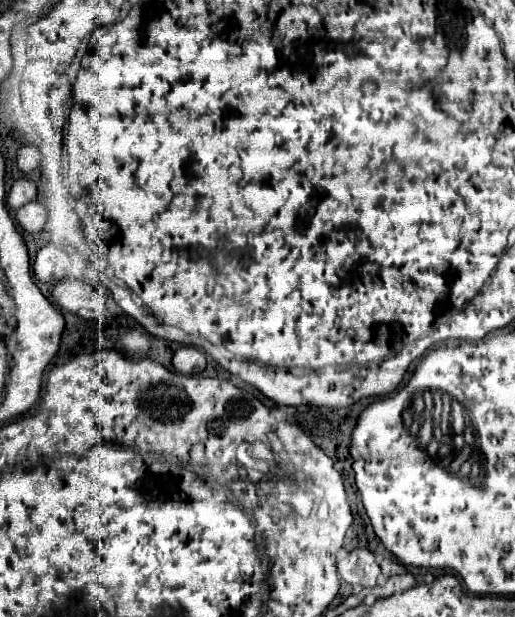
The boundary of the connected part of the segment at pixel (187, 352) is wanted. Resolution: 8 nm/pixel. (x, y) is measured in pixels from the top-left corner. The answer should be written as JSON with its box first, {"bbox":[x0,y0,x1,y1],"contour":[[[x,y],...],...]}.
{"bbox":[171,346,205,374],"contour":[[[181,346],[171,362],[179,374],[199,374],[205,370],[205,354],[195,346]]]}

